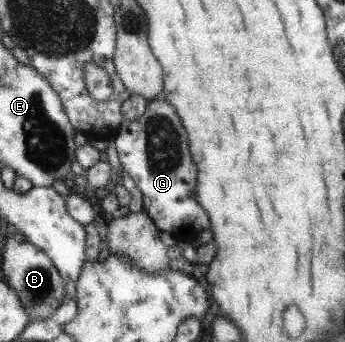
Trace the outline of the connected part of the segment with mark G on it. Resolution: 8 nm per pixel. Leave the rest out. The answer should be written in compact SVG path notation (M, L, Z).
M161 98L150 100L147 103L146 111L140 118L136 118L134 120L124 120L124 124L119 125L119 131L116 132L114 141L123 171L126 171L126 173L132 177L136 187L138 187L138 189L142 192L142 196L144 198L144 211L148 214L148 217L152 218L152 221L155 222L160 229L171 233L180 245L192 243L192 239L194 239L194 237L198 237L198 233L200 233L200 231L204 231L204 229L210 229L211 218L208 217L208 214L206 214L206 210L204 210L204 208L198 204L197 198L195 197L196 173L198 173L198 167L196 167L194 160L192 160L190 144L188 144L188 134L186 134L186 130L184 129L182 118L179 116L178 111L175 109L175 106L171 104L171 102Z

